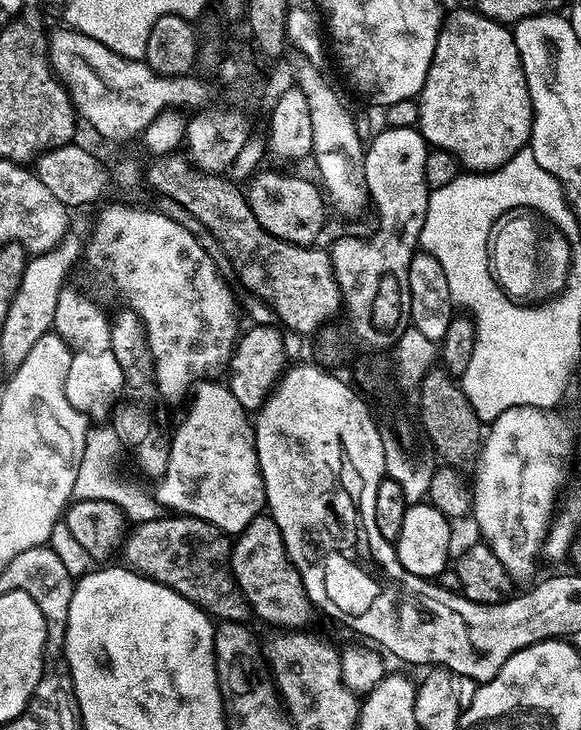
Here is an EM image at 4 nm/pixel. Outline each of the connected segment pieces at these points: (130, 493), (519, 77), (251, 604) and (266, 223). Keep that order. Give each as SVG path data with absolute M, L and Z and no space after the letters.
M98 422L89 425L86 434L86 448L82 452L82 463L78 468L78 476L74 482L73 497L77 500L110 500L125 512L125 519L134 524L142 521L156 520L161 515L162 508L151 493L146 494L140 488L136 488L130 484L125 485L122 481L111 478L110 461L121 450L121 442L111 423Z
M464 8L445 15L434 46L434 58L418 97L418 132L433 149L449 152L469 173L493 172L532 139L532 103L513 33L478 10Z
M268 514L255 516L235 540L230 575L244 596L251 615L268 624L280 624L276 626L285 626L290 630L305 625L302 623L307 620L310 611L308 595L298 570L286 554L286 546L272 517Z
M260 172L249 182L248 188L246 187L248 205L254 214L254 218L258 218L258 222L270 234L274 234L291 244L312 246L319 241L316 239L319 238L320 231L324 228L324 204L326 208L321 189L315 183L313 184L308 180L302 180L298 176L283 176L280 172Z

